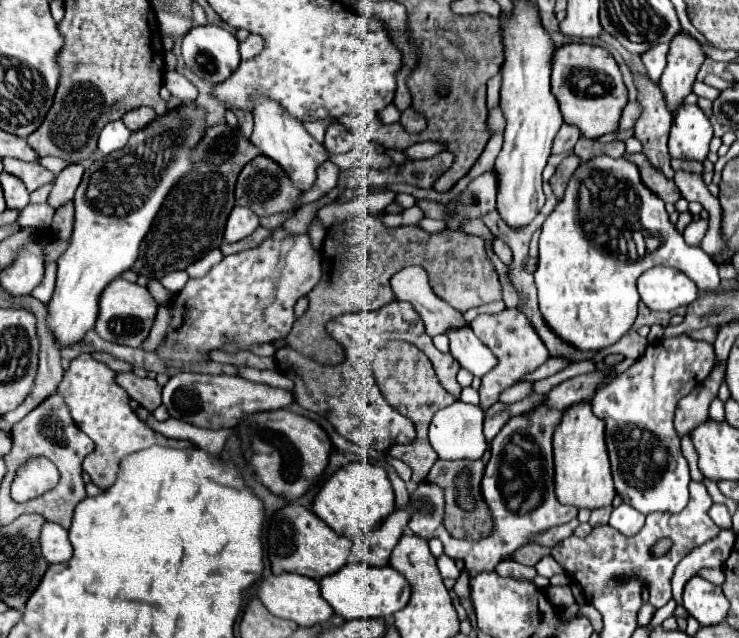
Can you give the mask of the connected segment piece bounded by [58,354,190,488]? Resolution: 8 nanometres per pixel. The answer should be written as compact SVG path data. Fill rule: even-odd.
M80 354L70 362L70 368L64 372L64 378L58 386L58 392L64 396L66 404L70 406L70 414L76 426L96 444L94 452L84 458L82 466L98 488L108 488L110 484L114 484L118 474L118 462L122 456L150 448L152 444L178 446L178 448L190 446L188 440L168 442L168 438L150 430L130 408L130 396L122 386L114 382L114 372L106 364L94 360L90 354Z

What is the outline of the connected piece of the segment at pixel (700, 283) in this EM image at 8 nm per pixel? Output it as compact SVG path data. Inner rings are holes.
M606 154L582 162L570 178L564 196L542 224L538 240L538 270L534 272L540 310L548 326L566 342L580 350L602 350L616 344L634 324L638 310L636 278L652 266L672 266L684 272L702 290L718 290L720 276L714 260L696 246L688 246L682 232L670 220L662 198L642 184L638 166L630 160L610 158ZM642 232L644 238L634 238Z

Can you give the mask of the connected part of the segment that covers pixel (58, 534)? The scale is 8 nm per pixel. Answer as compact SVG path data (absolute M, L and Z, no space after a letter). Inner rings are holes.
M46 522L42 526L40 548L42 548L42 556L50 564L66 562L72 556L72 546L70 546L70 540L68 540L68 532L54 522Z

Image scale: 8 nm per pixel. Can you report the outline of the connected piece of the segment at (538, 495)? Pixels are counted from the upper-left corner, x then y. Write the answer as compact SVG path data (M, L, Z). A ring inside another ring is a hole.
M538 406L520 416L512 416L512 420L490 442L492 458L484 470L482 494L496 522L492 536L480 542L454 540L442 524L442 514L444 514L442 488L428 482L418 484L416 490L412 492L412 498L418 498L418 494L422 494L426 502L434 502L434 510L430 510L430 514L426 514L424 510L416 510L414 518L410 518L408 522L410 530L414 534L420 534L420 538L426 538L426 540L430 540L432 536L438 536L444 544L444 552L454 560L464 560L468 576L474 578L474 574L496 572L496 566L502 560L512 560L514 550L530 544L532 538L544 534L546 530L566 524L572 518L576 518L578 508L560 504L554 494L552 432L560 418L562 418L562 412L546 410L546 406ZM538 484L542 484L542 488Z

